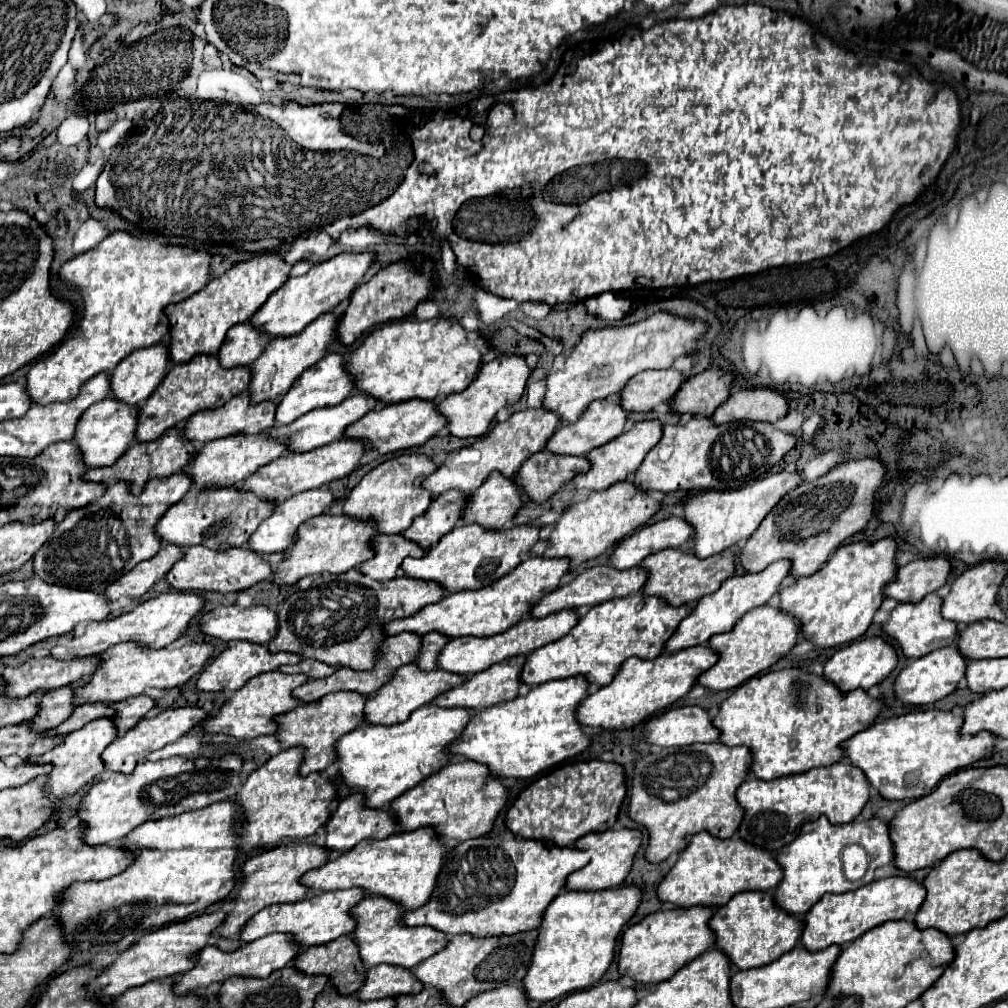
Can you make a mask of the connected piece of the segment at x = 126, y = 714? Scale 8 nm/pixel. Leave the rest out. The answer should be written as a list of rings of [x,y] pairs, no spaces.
[[[137,695],[137,697],[129,697],[125,701],[119,701],[117,705],[113,705],[113,709],[117,709],[117,729],[121,729],[123,733],[133,729],[155,705],[155,699],[147,697],[147,695]]]

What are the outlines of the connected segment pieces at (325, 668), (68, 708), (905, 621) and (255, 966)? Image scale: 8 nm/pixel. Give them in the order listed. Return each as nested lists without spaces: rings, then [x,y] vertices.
[[[303,659],[299,663],[299,671],[301,673],[307,673],[311,679],[319,679],[319,677],[325,677],[325,675],[333,675],[337,671],[339,665],[327,665],[327,663],[321,663],[317,659]]]
[[[75,683],[73,685],[65,685],[61,689],[47,691],[43,695],[41,709],[39,709],[37,717],[33,717],[33,727],[35,729],[53,729],[61,721],[71,717],[73,709],[77,707],[75,689],[73,687],[75,687]]]
[[[933,593],[933,595],[927,595],[923,601],[919,603],[899,603],[893,611],[891,611],[891,617],[889,621],[883,625],[883,631],[895,639],[895,643],[903,649],[903,653],[909,657],[909,659],[919,659],[935,649],[941,649],[941,647],[947,647],[947,645],[953,645],[957,641],[957,633],[959,633],[959,627],[957,623],[953,621],[947,621],[943,619],[941,615],[941,607],[943,607],[943,599]]]
[[[289,933],[267,935],[263,939],[257,939],[253,943],[243,945],[241,949],[231,951],[231,953],[225,953],[225,951],[215,949],[215,947],[205,947],[201,951],[201,955],[199,955],[199,963],[189,973],[185,973],[185,975],[179,977],[179,981],[175,983],[175,989],[177,989],[177,993],[187,993],[187,991],[205,987],[205,985],[209,985],[213,981],[225,981],[231,975],[269,977],[273,971],[277,971],[277,969],[287,967],[289,963],[293,963],[295,957],[297,957],[297,953],[301,953],[301,945],[299,945],[299,941],[293,941],[293,935],[289,935]]]

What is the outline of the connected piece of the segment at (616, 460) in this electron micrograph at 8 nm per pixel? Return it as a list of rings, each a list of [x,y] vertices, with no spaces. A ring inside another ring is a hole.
[[[651,419],[651,421],[639,421],[635,423],[633,429],[621,433],[619,437],[615,437],[613,441],[609,441],[607,445],[601,445],[597,449],[593,449],[587,457],[591,461],[591,469],[587,473],[581,473],[573,479],[575,487],[577,489],[605,489],[617,481],[625,481],[629,477],[635,475],[637,471],[637,465],[641,465],[645,453],[649,453],[649,449],[653,449],[653,445],[657,445],[657,441],[661,439],[661,433],[663,433],[663,425],[661,421],[657,419]]]

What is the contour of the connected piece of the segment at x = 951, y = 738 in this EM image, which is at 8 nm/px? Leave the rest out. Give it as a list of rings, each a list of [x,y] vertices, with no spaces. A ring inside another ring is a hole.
[[[915,711],[873,723],[869,729],[853,735],[843,749],[847,749],[851,763],[867,773],[869,783],[877,787],[883,797],[913,801],[931,793],[951,773],[973,767],[995,753],[997,735],[963,735],[961,725],[963,717],[951,711]]]

